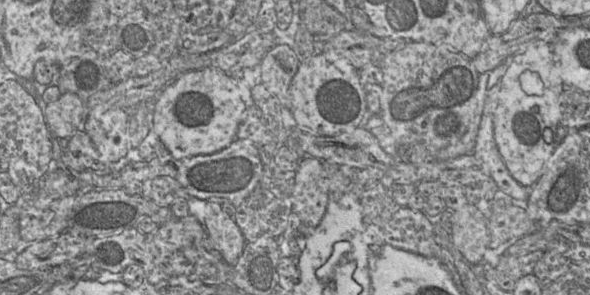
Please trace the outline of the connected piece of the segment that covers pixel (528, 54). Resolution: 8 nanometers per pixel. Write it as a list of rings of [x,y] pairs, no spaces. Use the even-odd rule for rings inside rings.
[[[530,41],[526,43],[512,58],[508,58],[510,64],[503,77],[501,78],[501,90],[497,95],[497,107],[493,118],[494,137],[499,150],[499,153],[508,168],[511,176],[522,186],[532,187],[544,173],[544,168],[557,147],[557,128],[560,125],[560,106],[559,96],[565,89],[561,78],[560,68],[554,61],[552,46],[542,41]]]

